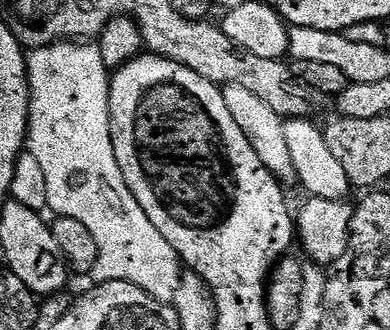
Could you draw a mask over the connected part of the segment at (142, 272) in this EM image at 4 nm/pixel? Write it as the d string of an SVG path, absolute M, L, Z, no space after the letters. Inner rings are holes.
M57 42L44 48L34 48L27 53L28 61L28 139L26 148L42 166L46 178L47 207L56 216L74 218L90 230L98 245L98 262L92 268L91 279L125 280L148 292L155 300L171 301L182 273L180 255L158 234L158 226L146 218L146 210L138 206L138 198L130 194L126 178L114 158L114 142L110 134L108 113L108 86L110 70L102 62L99 47L92 42Z

